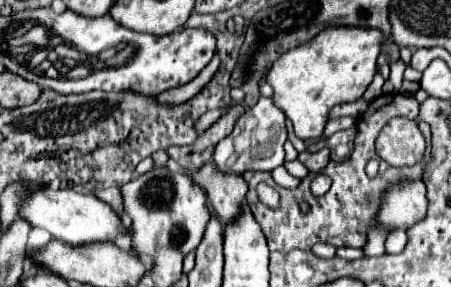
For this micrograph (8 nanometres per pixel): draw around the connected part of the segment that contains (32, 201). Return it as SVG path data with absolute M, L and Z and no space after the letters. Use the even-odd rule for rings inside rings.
M20 180L20 184L28 190L28 196L22 200L18 216L24 218L34 228L48 230L56 240L62 240L72 246L80 246L88 242L104 242L116 234L128 234L128 230L122 226L120 218L112 212L112 208L108 208L108 204L98 200L94 194L74 192L70 188L52 190L44 182Z

